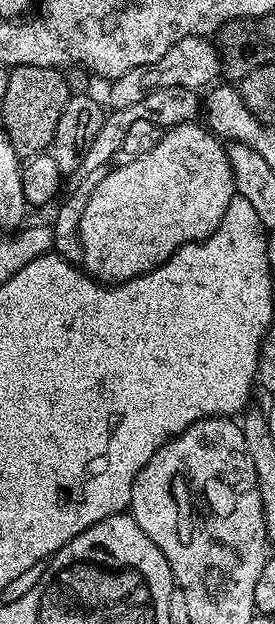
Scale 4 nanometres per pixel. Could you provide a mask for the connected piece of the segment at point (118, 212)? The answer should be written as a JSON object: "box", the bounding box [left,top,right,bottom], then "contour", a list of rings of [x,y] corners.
{"box":[80,121,235,285],"contour":[[[196,121],[169,127],[150,153],[130,165],[113,166],[86,201],[80,226],[83,270],[105,285],[145,275],[179,247],[209,239],[235,195],[225,144]]]}

